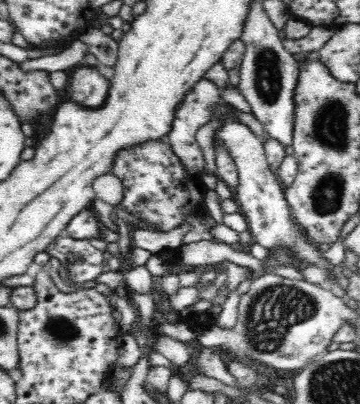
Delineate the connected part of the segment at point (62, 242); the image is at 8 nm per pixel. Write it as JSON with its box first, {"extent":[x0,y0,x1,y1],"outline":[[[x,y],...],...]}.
{"extent":[45,235,103,285],"outline":[[[61,235],[46,247],[45,252],[60,261],[70,283],[91,285],[102,273],[103,252],[96,249],[90,240]]]}

